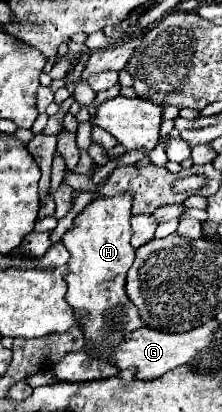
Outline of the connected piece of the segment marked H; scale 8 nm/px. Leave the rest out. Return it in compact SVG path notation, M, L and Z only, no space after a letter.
M132 194L96 198L74 218L76 228L68 230L62 238L70 252L68 274L64 276L68 284L66 302L76 312L80 330L86 338L86 348L104 348L104 356L112 356L112 344L116 344L116 340L128 340L130 332L146 326L138 308L126 294L126 274L136 256L136 250L130 244L130 206Z

